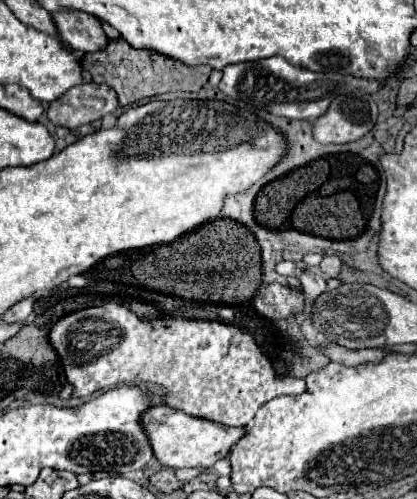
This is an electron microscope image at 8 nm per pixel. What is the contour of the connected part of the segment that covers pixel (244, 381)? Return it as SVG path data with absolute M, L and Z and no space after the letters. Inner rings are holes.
M105 303L97 307L77 309L49 327L49 343L57 351L65 377L73 385L71 397L87 397L95 391L119 383L153 383L163 387L167 403L173 409L185 411L193 417L217 421L231 427L245 427L257 413L259 405L279 395L299 395L305 391L305 379L277 377L269 357L259 349L253 335L235 325L221 321L183 319L183 317L157 317L141 319L119 303Z

